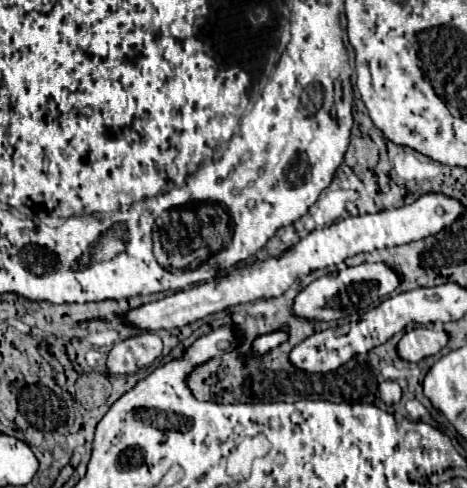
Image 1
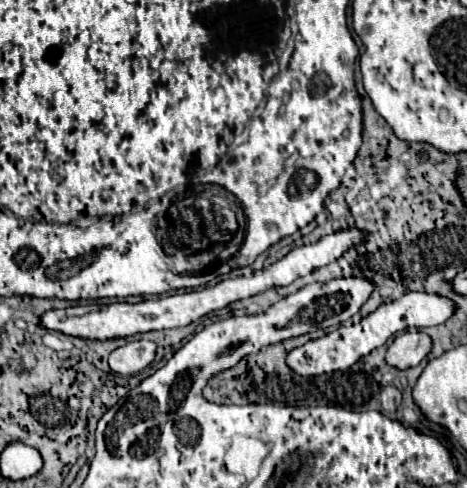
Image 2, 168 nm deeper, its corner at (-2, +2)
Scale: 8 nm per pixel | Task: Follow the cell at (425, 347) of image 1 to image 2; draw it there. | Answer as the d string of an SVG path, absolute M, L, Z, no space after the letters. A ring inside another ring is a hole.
M406 330L394 338L386 352L386 362L398 370L418 366L432 350L432 338L422 330Z

